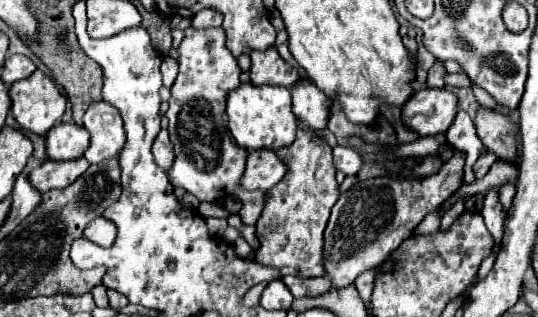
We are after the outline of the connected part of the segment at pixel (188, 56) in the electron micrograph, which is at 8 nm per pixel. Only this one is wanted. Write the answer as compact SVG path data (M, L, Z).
M188 28L184 34L178 60L180 72L172 86L172 98L166 112L170 142L174 146L174 162L166 174L172 186L186 188L198 200L216 202L226 196L238 196L244 204L242 224L254 226L262 210L264 192L248 192L238 186L248 152L234 144L226 118L226 96L240 84L238 62L224 46L226 36L222 28Z

